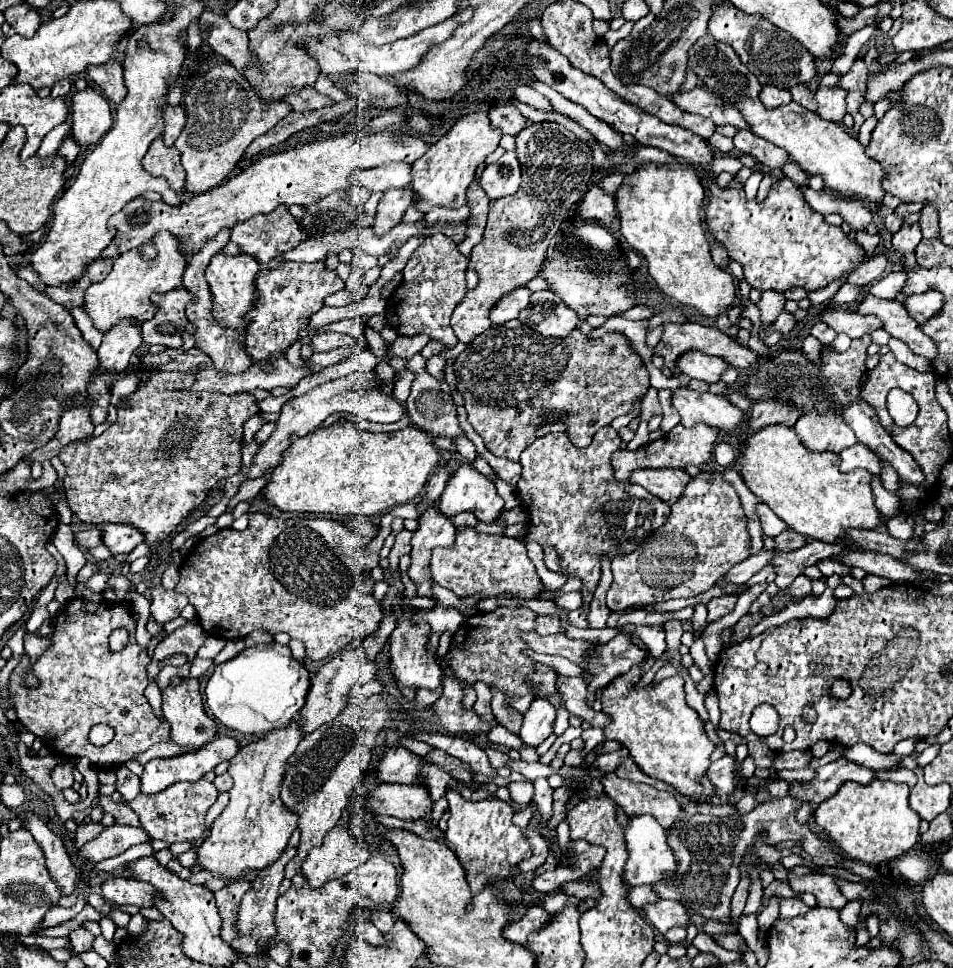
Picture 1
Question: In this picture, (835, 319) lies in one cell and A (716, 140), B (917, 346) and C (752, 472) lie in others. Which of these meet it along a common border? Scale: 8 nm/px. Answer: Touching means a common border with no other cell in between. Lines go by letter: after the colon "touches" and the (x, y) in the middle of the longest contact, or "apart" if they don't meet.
A: apart
B: touches (874, 315)
C: apart

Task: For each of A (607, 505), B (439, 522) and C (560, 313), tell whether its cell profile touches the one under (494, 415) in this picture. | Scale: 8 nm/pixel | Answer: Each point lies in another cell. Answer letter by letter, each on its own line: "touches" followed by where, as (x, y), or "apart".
A: touches (589, 443)
B: apart
C: touches (541, 333)

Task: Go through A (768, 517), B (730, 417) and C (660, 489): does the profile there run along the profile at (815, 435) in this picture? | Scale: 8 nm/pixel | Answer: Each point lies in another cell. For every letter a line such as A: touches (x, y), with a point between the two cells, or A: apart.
A: apart
B: apart
C: apart

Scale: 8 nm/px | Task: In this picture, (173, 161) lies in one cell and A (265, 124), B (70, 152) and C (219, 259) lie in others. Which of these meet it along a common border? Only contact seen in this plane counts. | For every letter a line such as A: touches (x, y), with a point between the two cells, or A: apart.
A: touches (182, 166)
B: apart
C: apart

